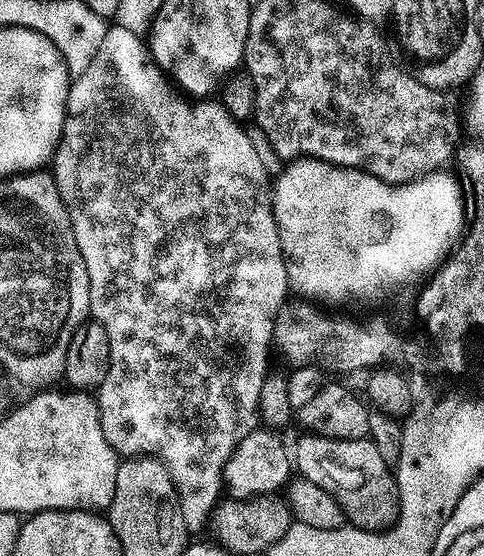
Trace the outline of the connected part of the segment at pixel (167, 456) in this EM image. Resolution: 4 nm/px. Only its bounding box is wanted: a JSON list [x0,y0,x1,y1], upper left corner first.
[53,23,289,531]

